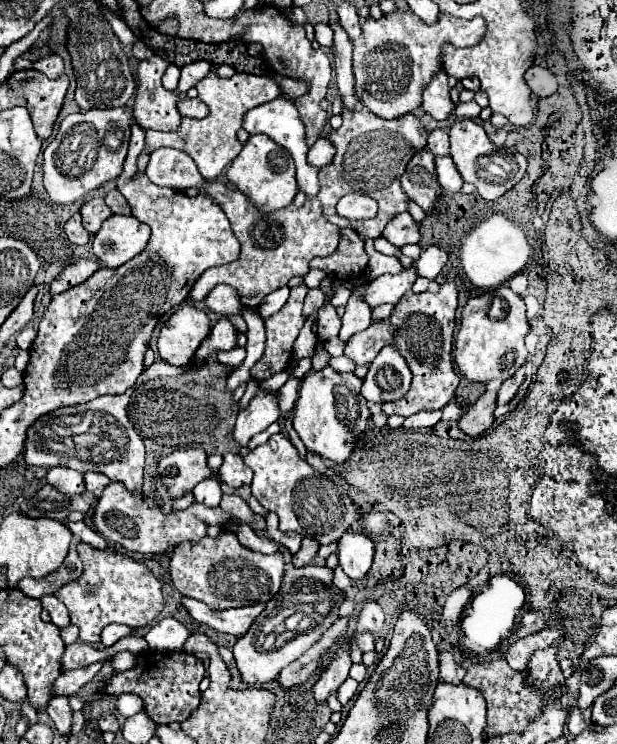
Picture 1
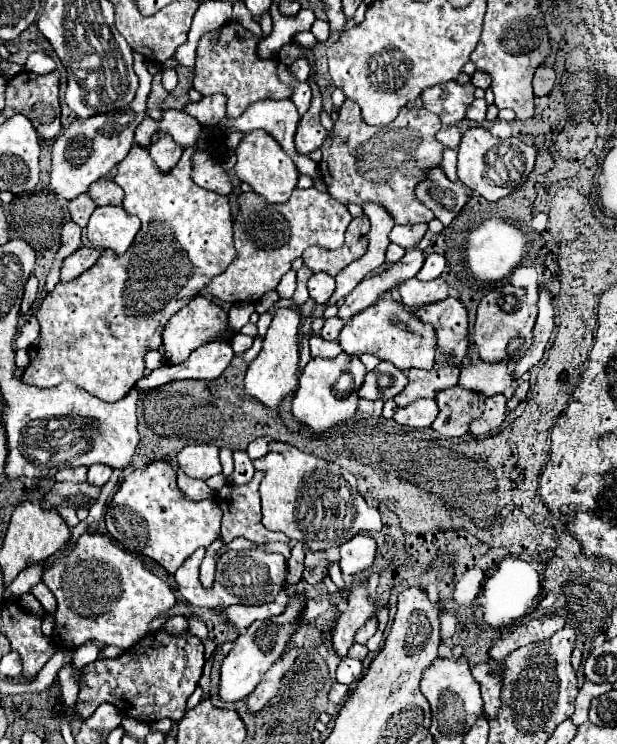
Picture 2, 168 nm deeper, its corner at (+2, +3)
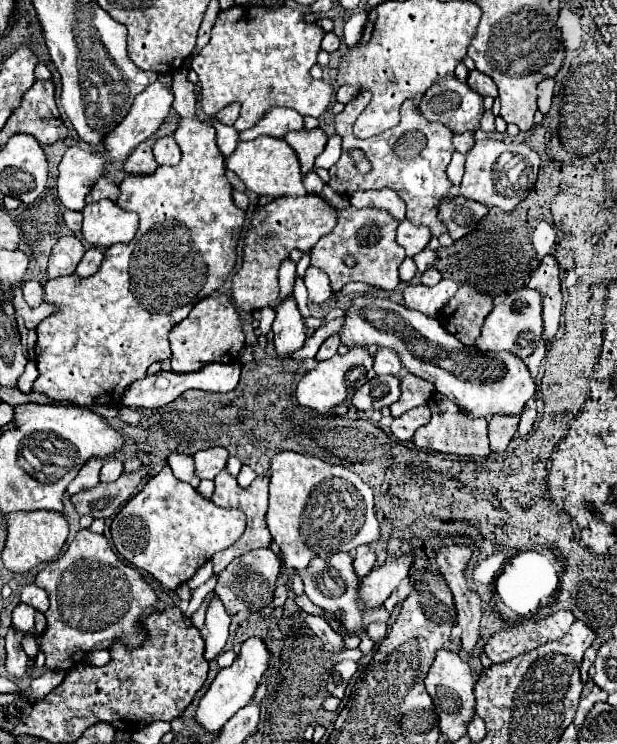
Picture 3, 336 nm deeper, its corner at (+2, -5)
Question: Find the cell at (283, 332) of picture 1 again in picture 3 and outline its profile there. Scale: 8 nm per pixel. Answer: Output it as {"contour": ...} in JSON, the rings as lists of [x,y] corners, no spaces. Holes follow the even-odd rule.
{"contour":[[[308,266],[306,274],[304,274],[304,282],[306,282],[312,302],[324,302],[332,296],[330,280],[328,280],[328,274],[324,274],[324,270],[320,270],[316,266]]]}

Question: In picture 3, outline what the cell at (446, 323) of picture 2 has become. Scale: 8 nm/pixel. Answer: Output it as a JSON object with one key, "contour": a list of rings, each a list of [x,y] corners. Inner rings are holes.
{"contour":[[[404,374],[400,378],[400,390],[402,390],[400,400],[390,406],[392,418],[402,416],[406,410],[410,410],[414,406],[426,404],[430,400],[430,396],[434,394],[432,384],[428,380],[422,380],[418,376],[414,376],[414,374]]]}

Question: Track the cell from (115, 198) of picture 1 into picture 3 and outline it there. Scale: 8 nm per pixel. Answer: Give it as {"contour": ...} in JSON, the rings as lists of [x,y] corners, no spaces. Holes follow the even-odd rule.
{"contour":[[[102,176],[102,178],[98,178],[96,184],[90,188],[90,192],[88,192],[88,196],[86,196],[86,202],[90,204],[90,202],[98,202],[98,200],[102,200],[102,198],[110,198],[110,200],[116,202],[118,196],[120,196],[120,188],[114,184],[114,180]]]}

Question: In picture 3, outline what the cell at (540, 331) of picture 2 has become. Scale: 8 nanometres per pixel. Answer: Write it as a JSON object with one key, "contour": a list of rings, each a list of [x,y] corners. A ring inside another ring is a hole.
{"contour":[[[546,254],[536,270],[532,272],[532,278],[528,282],[528,288],[536,288],[542,292],[544,298],[544,336],[552,340],[558,332],[558,320],[562,310],[562,292],[560,292],[560,266],[554,254]]]}

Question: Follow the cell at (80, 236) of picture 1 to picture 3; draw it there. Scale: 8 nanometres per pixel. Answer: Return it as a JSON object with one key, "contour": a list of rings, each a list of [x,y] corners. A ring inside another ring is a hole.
{"contour":[[[64,236],[60,238],[50,254],[48,262],[48,278],[58,278],[72,274],[78,266],[78,262],[84,256],[84,246],[76,236]]]}

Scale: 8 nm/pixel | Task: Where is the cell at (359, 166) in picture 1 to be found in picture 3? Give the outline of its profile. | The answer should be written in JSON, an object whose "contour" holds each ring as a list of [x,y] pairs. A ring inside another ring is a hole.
{"contour":[[[362,90],[352,102],[346,104],[346,108],[334,116],[336,134],[342,138],[342,158],[330,168],[330,186],[342,194],[352,196],[356,190],[378,190],[378,188],[392,188],[396,190],[402,200],[408,206],[406,218],[412,218],[412,222],[420,222],[432,230],[432,236],[442,236],[446,232],[444,222],[438,220],[438,208],[444,200],[452,200],[452,182],[446,174],[448,162],[454,154],[452,138],[454,132],[446,126],[440,126],[438,122],[428,122],[422,118],[420,110],[414,106],[412,100],[406,100],[402,104],[402,120],[396,128],[390,128],[378,136],[360,140],[352,134],[352,126],[360,112],[368,106],[372,100],[372,92]],[[350,150],[362,150],[364,156],[370,162],[370,172],[360,174],[350,158]]]}

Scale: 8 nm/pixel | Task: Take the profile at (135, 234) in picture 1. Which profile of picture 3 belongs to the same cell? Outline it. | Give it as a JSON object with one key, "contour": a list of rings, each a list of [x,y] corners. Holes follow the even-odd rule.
{"contour":[[[100,200],[86,204],[82,222],[82,234],[86,242],[98,248],[108,248],[112,244],[126,244],[134,238],[138,218],[134,212],[124,212],[112,200]]]}

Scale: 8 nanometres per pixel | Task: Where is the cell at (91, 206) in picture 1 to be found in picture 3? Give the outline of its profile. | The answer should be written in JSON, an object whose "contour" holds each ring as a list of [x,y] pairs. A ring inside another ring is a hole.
{"contour":[[[66,210],[64,212],[64,222],[72,232],[78,232],[82,228],[82,214],[74,212],[74,210]]]}

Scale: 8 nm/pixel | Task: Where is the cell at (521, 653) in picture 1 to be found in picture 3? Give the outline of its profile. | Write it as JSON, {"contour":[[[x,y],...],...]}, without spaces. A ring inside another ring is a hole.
{"contour":[[[560,610],[556,614],[550,614],[544,620],[522,620],[510,628],[498,630],[484,646],[488,658],[498,662],[508,662],[514,656],[520,656],[524,652],[530,652],[550,640],[558,640],[568,632],[568,628],[574,622],[574,614],[568,610]]]}

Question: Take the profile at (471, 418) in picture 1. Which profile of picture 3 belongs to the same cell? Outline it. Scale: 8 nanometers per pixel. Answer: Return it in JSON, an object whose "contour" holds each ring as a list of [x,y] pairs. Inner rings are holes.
{"contour":[[[500,414],[488,418],[488,430],[490,430],[490,446],[492,452],[504,452],[512,440],[512,436],[518,430],[518,422],[520,418],[504,418]]]}

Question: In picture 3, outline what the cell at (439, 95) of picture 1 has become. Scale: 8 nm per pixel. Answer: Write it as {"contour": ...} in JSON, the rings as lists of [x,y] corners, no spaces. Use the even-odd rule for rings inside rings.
{"contour":[[[456,76],[434,82],[420,100],[420,112],[430,122],[440,122],[452,132],[478,130],[482,118],[482,96]]]}

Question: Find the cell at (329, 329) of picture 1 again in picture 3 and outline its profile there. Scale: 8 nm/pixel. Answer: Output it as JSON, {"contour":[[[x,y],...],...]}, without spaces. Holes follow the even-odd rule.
{"contour":[[[338,334],[326,338],[326,340],[322,342],[318,354],[316,354],[316,360],[328,360],[328,358],[332,358],[332,356],[338,352],[338,346],[340,346],[340,338],[338,338]]]}

